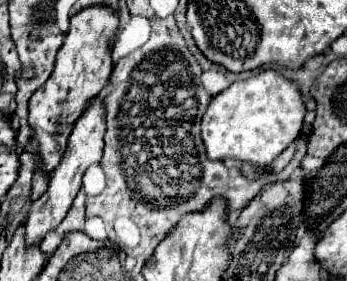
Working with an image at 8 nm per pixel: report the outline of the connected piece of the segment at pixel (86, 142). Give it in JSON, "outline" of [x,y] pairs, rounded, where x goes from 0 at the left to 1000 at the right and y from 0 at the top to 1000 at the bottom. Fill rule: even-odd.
{"outline":[[[277,345],[277,359],[265,359],[265,374],[254,374],[254,388],[231,409],[231,431],[219,431],[196,495],[196,523],[179,552],[179,573],[144,616],[138,680],[110,715],[98,715],[81,751],[81,772],[75,772],[75,865],[81,872],[121,858],[127,836],[150,822],[190,772],[225,673],[236,665],[242,609],[265,580],[282,580],[294,566],[294,530],[300,530],[300,345]]]}

